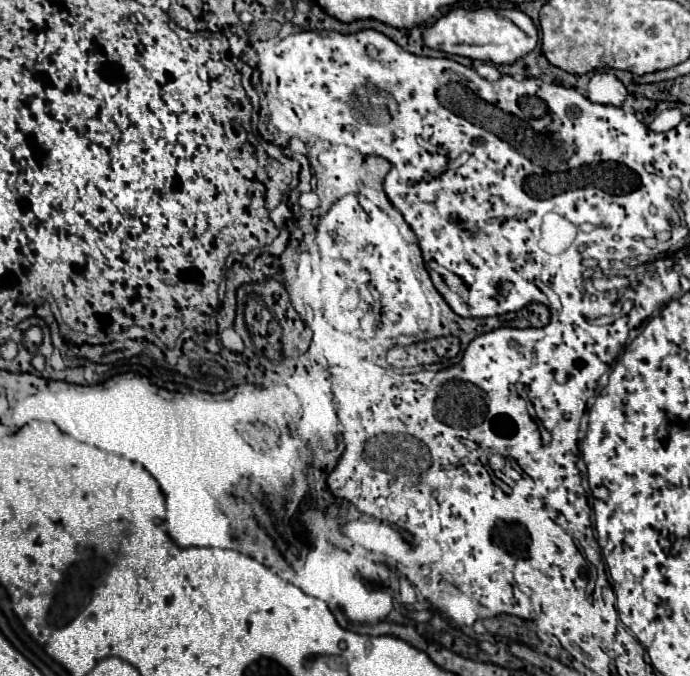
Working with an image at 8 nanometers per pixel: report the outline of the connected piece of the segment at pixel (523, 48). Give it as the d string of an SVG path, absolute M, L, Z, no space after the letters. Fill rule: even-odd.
M456 7L424 31L424 43L430 49L438 49L450 55L480 59L494 65L500 65L500 63L512 65L514 61L526 57L536 47L538 29L534 21L518 9L496 11L492 7L480 7L480 9L468 11L468 9Z

